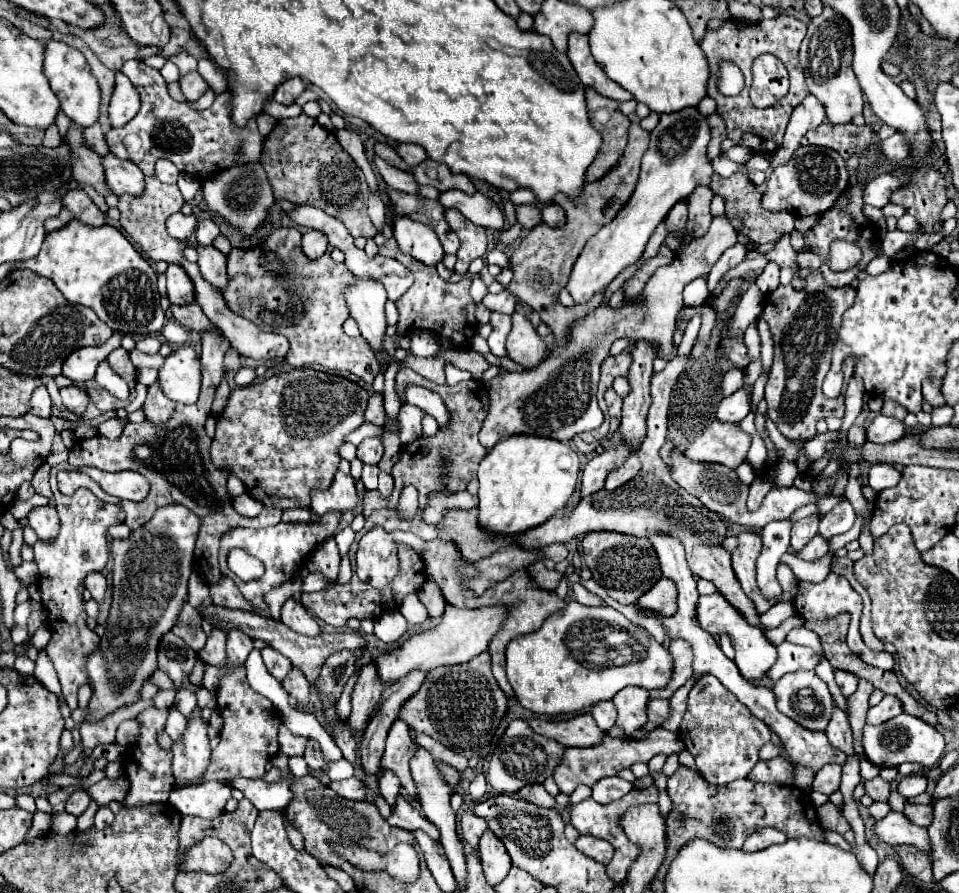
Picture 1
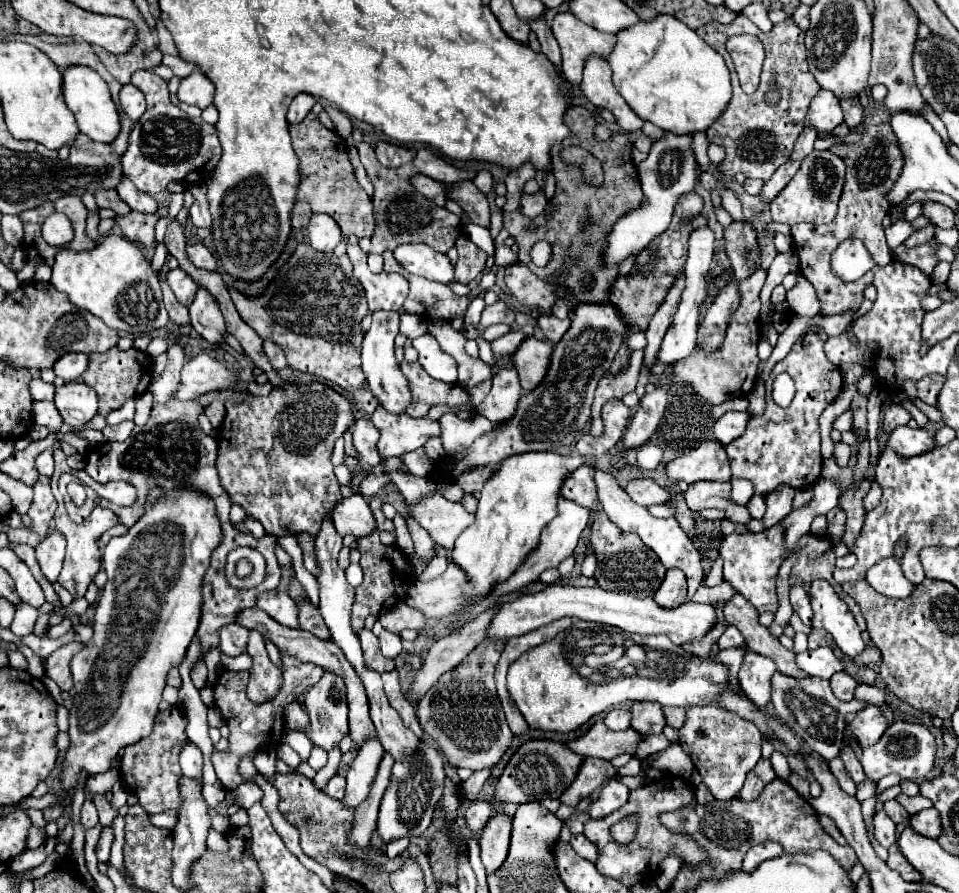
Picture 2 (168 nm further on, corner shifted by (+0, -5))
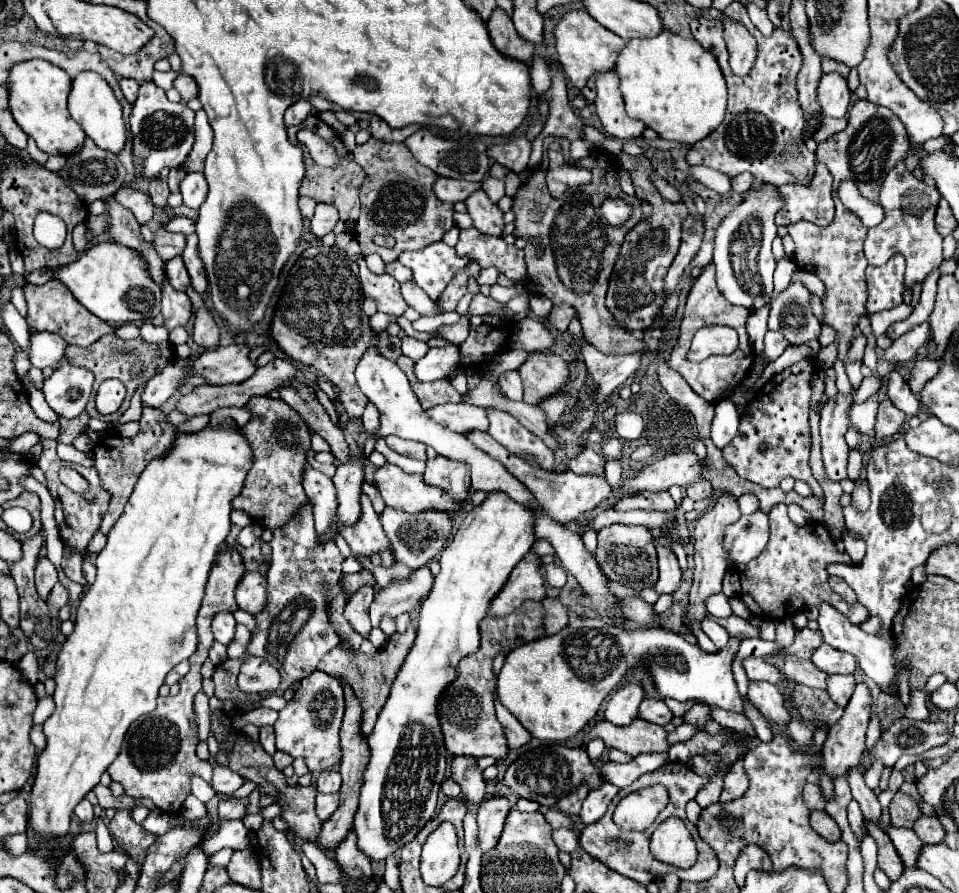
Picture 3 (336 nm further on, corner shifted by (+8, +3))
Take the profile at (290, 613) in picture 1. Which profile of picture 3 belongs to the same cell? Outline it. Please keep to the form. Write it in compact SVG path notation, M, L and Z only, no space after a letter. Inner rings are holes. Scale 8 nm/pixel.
M247 572L241 580L241 588L237 588L237 604L241 610L251 614L259 614L267 606L267 578L259 572Z

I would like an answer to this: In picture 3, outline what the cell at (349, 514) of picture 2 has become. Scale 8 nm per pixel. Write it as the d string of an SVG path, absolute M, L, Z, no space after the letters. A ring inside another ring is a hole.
M361 494L361 518L355 524L339 524L341 528L341 536L347 540L349 548L355 554L363 554L363 556L371 556L375 552L381 550L391 550L391 544L381 528L379 516L375 514L371 500Z

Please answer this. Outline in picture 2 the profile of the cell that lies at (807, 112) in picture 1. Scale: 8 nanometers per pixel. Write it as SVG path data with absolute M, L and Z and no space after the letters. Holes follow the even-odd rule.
M819 90L809 106L807 118L817 130L833 130L845 120L839 98L835 94L829 94L829 90Z

